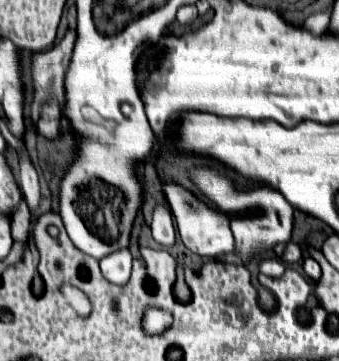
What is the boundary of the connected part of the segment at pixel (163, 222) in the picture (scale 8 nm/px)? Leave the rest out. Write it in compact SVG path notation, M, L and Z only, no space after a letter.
M160 204L156 206L150 228L152 228L152 238L154 238L158 244L162 244L162 246L172 246L172 244L174 244L176 230L174 230L170 212L168 212L164 206L160 206Z

